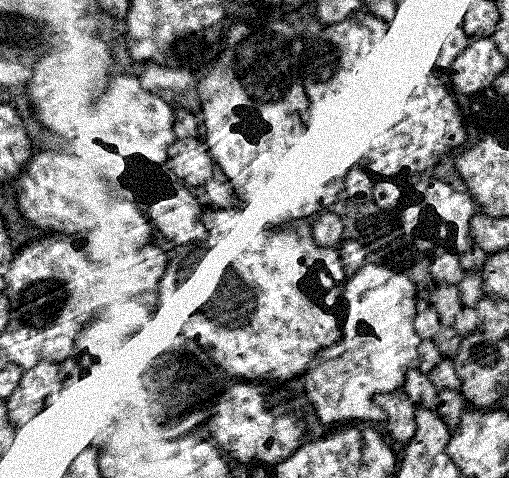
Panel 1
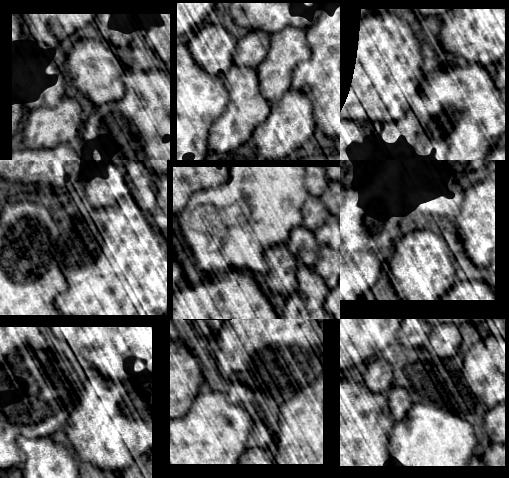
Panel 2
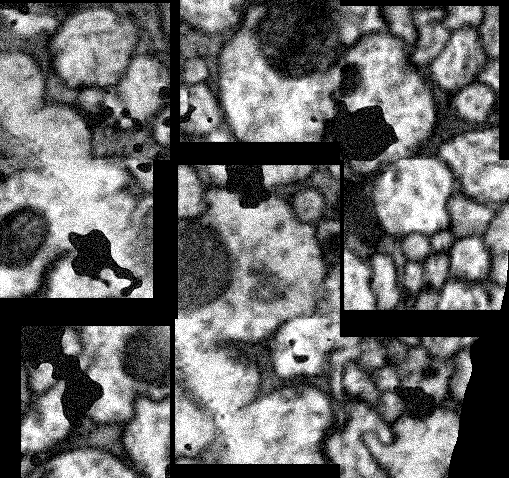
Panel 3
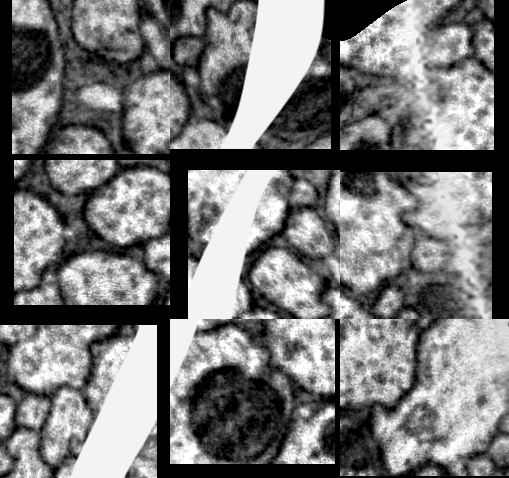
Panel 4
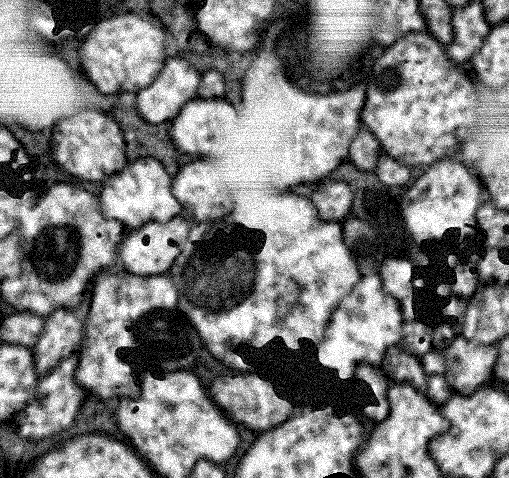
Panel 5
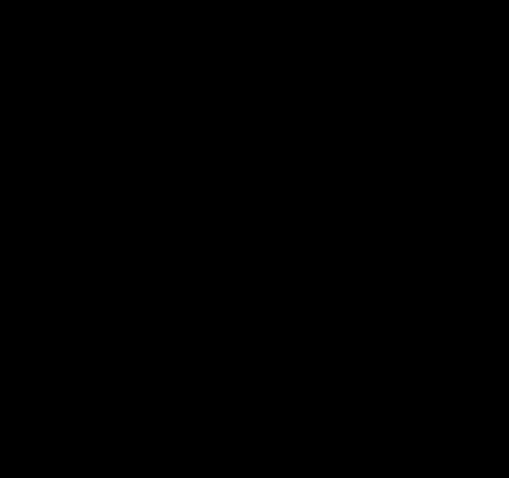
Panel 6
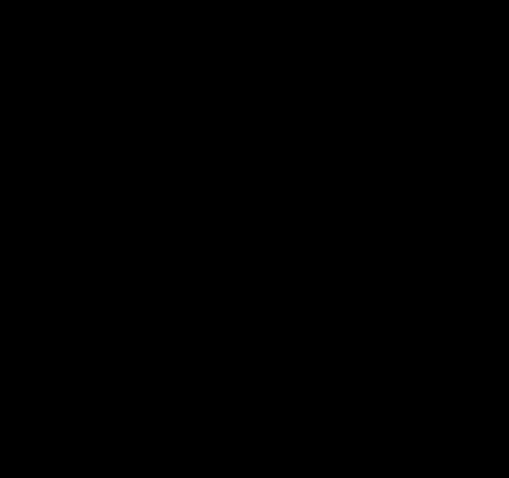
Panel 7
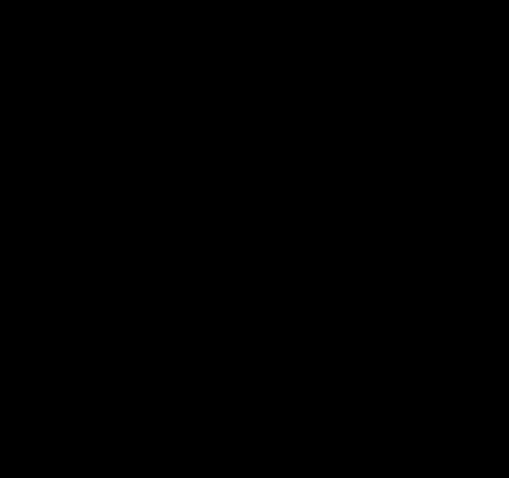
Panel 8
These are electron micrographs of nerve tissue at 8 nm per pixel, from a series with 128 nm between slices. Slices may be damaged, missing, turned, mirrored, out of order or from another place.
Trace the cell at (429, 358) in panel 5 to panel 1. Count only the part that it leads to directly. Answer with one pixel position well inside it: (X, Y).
(444, 376)

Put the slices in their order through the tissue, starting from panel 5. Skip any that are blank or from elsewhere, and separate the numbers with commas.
5, 3, 1, 2, 4

